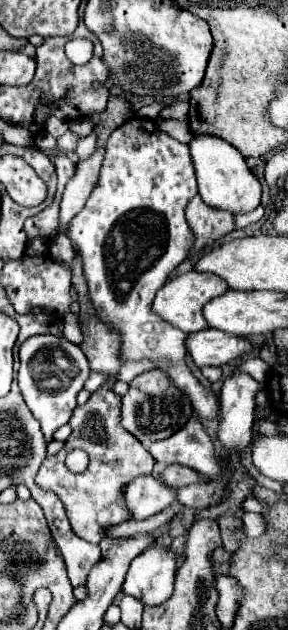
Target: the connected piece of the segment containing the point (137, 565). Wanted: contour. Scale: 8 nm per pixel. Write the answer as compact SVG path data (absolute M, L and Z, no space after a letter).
M156 540L144 554L132 560L124 580L124 594L138 598L144 606L164 604L174 590L176 558Z

